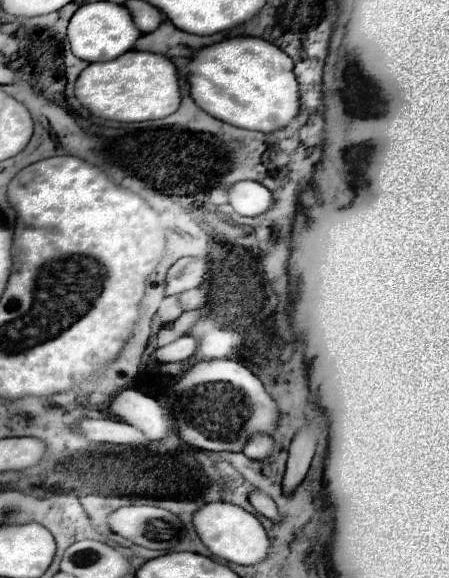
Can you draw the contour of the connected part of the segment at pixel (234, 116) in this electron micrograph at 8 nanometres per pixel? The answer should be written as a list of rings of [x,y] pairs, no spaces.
[[[234,37],[204,47],[188,63],[190,95],[208,115],[250,131],[284,129],[300,109],[300,91],[292,59],[260,37]]]

